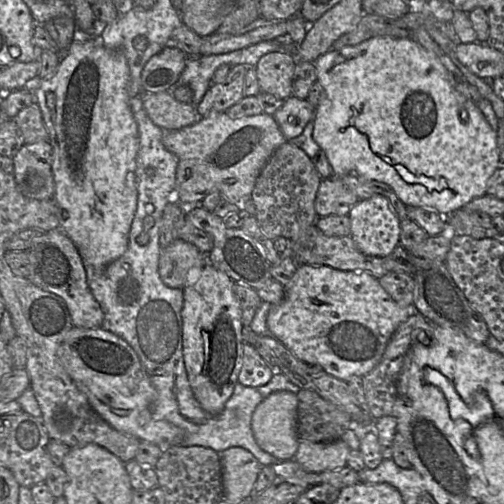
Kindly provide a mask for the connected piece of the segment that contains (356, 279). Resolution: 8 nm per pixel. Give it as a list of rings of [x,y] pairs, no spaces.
[[[301,264],[286,287],[284,299],[272,305],[267,328],[296,358],[319,365],[324,372],[342,381],[363,377],[380,361],[398,326],[414,313],[413,306],[400,306],[380,285],[379,280],[365,271],[343,271],[326,265]]]

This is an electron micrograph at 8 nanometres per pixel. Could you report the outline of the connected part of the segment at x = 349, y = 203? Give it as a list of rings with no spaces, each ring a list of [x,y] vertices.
[[[337,177],[322,179],[315,199],[318,217],[348,215],[359,198]]]

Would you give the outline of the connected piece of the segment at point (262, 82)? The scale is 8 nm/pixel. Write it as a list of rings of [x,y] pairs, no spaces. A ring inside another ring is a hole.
[[[287,49],[262,56],[255,66],[261,91],[282,100],[291,97],[296,63],[294,54]]]

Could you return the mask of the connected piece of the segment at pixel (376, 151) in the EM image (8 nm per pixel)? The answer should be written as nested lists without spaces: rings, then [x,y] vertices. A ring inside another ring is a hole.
[[[377,36],[354,46],[332,49],[314,62],[317,81],[323,87],[321,100],[314,114],[313,139],[319,145],[332,167],[333,175],[343,177],[355,174],[359,178],[388,185],[408,207],[421,207],[448,215],[459,210],[473,199],[486,194],[488,180],[500,167],[497,132],[492,129],[476,103],[459,93],[449,82],[448,71],[439,58],[412,38]]]

